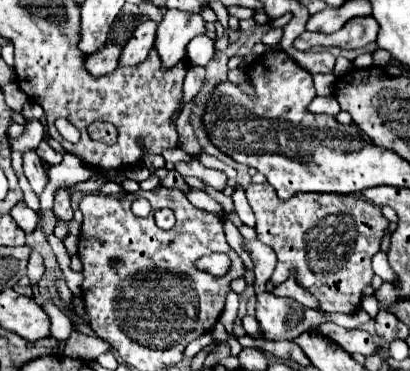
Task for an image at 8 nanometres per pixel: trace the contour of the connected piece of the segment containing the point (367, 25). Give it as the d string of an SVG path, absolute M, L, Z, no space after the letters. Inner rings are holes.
M354 17L354 21L348 21L340 31L325 35L319 32L304 31L294 41L296 49L308 51L313 46L340 47L340 49L362 49L368 43L376 41L378 35L378 23L374 17Z

